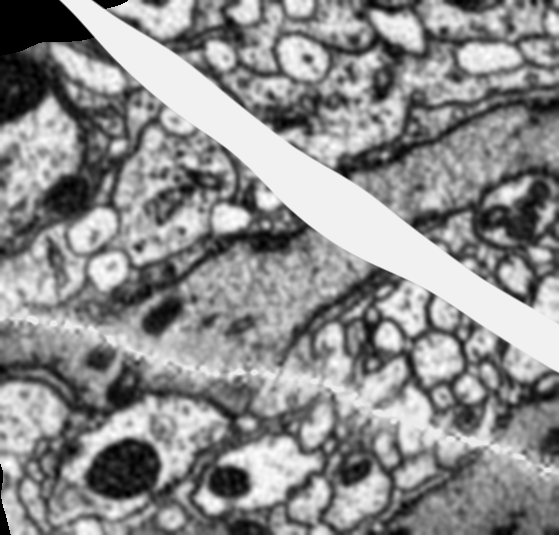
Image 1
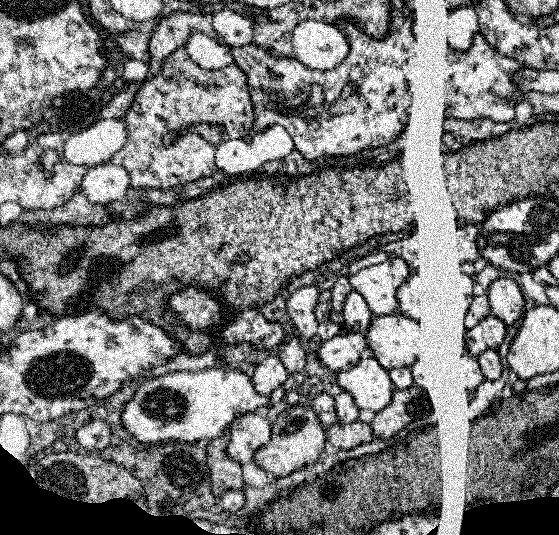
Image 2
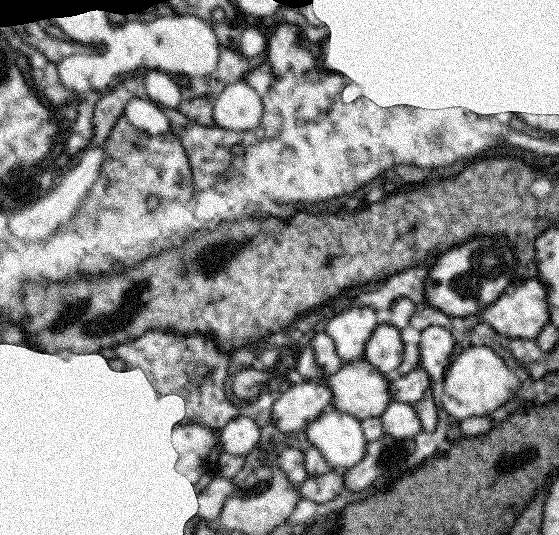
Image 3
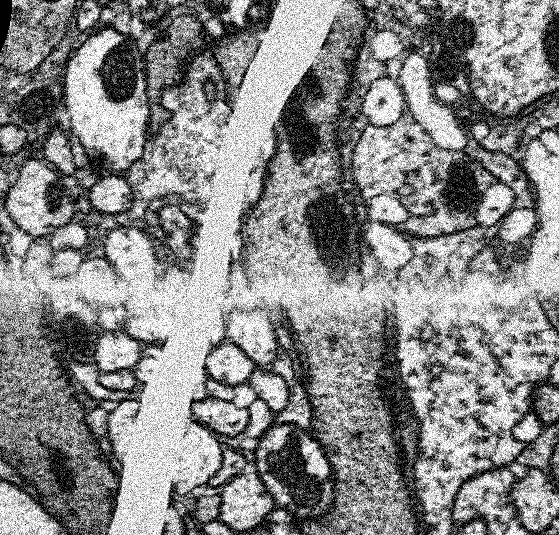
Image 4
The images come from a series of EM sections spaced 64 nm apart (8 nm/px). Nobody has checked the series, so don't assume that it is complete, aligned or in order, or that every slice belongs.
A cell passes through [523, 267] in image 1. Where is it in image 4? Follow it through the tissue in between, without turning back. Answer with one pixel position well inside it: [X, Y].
[223, 418]

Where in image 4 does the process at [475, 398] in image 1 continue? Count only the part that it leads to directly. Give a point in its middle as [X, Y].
[116, 352]

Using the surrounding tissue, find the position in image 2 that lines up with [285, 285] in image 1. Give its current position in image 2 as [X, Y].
[275, 236]

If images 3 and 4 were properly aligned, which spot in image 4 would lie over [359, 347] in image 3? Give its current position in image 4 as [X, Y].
[235, 343]

